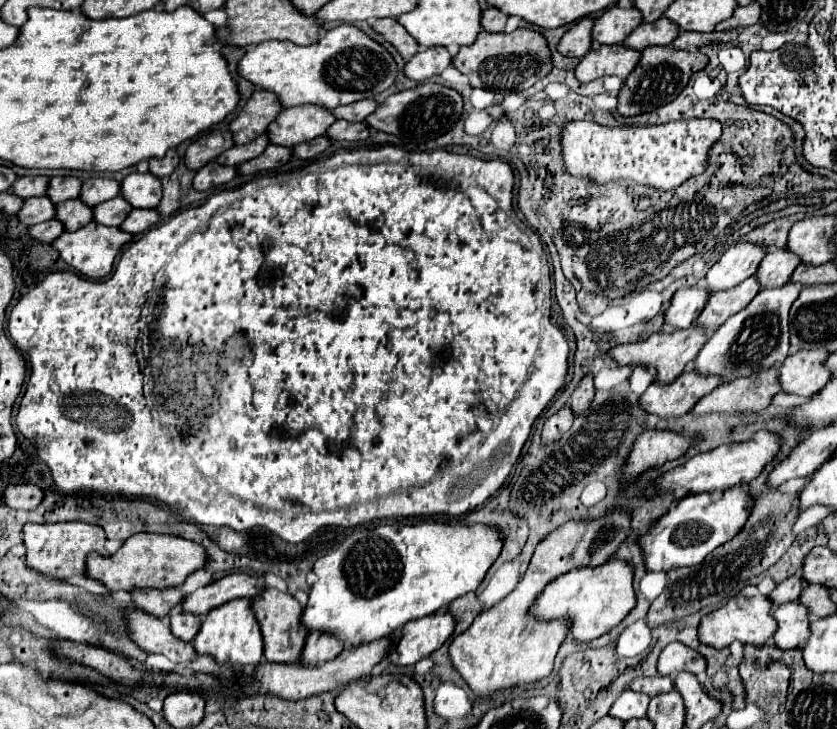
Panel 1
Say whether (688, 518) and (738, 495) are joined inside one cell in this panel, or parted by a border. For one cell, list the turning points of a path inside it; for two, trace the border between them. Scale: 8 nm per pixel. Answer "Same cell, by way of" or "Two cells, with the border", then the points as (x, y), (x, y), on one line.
Same cell, by way of (701, 517)

